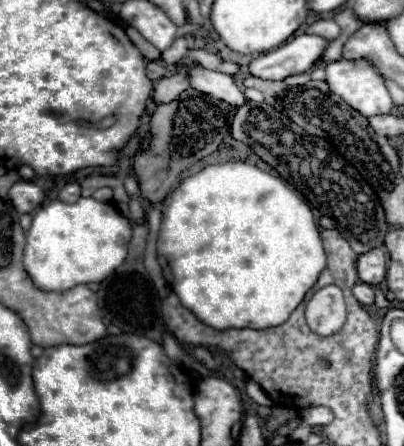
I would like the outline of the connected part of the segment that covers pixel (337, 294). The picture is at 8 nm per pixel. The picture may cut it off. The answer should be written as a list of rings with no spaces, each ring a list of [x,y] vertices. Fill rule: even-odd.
[[[338,286],[318,290],[306,306],[306,322],[310,330],[320,336],[336,334],[344,326],[344,320],[344,296]]]

